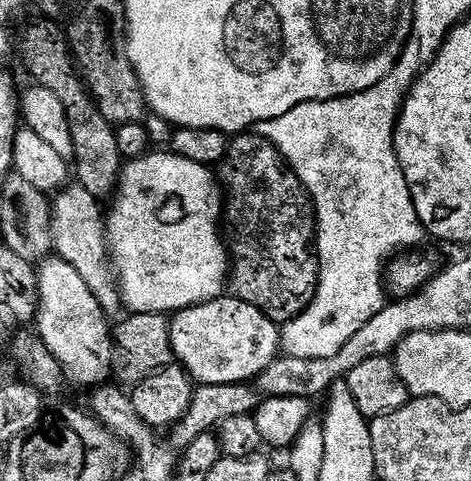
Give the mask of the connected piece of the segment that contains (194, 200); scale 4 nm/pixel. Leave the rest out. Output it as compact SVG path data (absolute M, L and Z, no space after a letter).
M150 151L144 157L124 162L111 197L113 206L107 209L105 231L121 300L130 314L172 315L178 309L215 301L226 292L231 266L219 228L223 221L223 193L215 184L214 174L212 177L209 173L212 173L210 166L191 163L191 159L183 159L172 151Z

